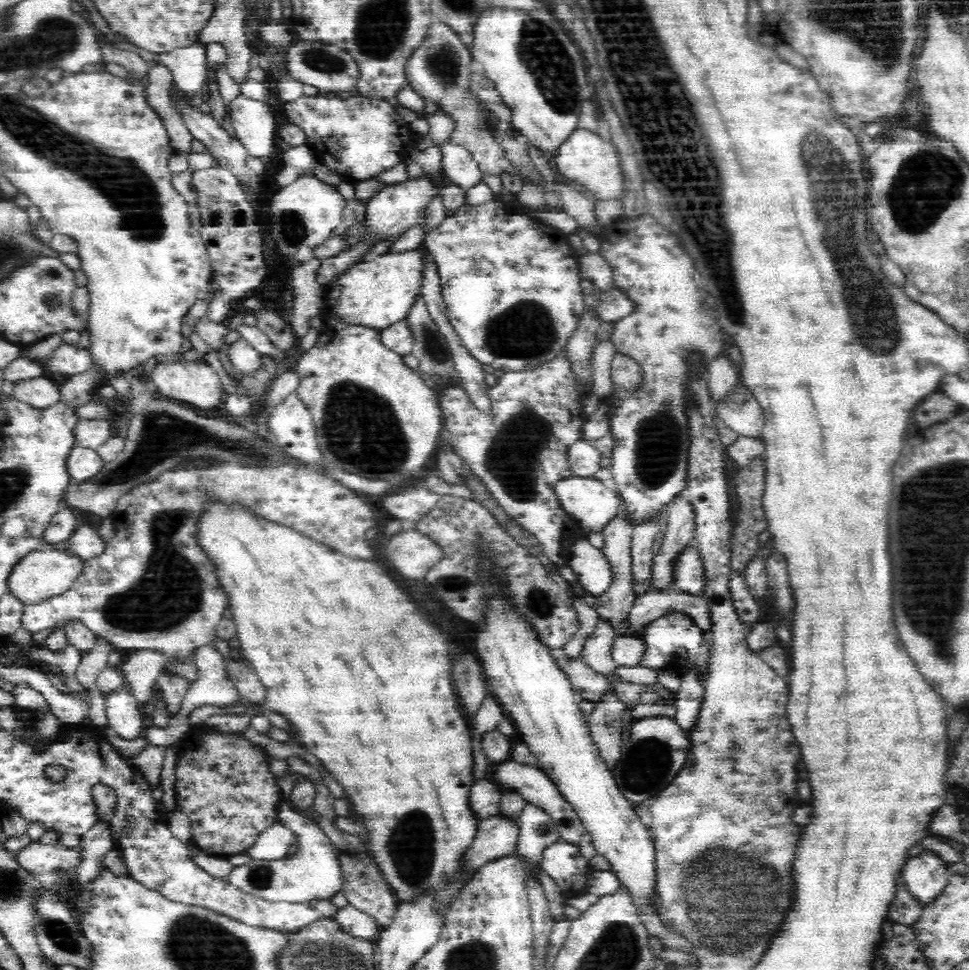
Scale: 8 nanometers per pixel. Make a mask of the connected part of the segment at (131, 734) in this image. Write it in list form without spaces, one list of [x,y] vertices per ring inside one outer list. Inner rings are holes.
[[[127,683],[120,690],[114,690],[106,696],[105,710],[107,726],[112,727],[118,736],[126,740],[136,740],[144,736],[147,720]]]

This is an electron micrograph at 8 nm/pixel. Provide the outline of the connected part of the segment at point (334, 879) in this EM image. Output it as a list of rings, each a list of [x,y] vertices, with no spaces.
[[[285,802],[278,806],[277,822],[290,828],[294,835],[296,835],[296,854],[294,856],[286,856],[278,860],[254,860],[252,859],[248,864],[241,866],[233,866],[227,880],[236,888],[254,895],[259,899],[264,899],[270,902],[287,902],[287,903],[304,903],[316,902],[316,900],[326,899],[334,896],[338,890],[343,890],[342,871],[340,864],[338,864],[338,851],[335,846],[332,846],[330,838],[309,818],[302,816],[296,812],[294,808],[290,807]]]

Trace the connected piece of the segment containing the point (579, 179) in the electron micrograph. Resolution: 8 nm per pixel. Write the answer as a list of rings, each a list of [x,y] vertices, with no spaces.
[[[578,128],[557,148],[557,154],[553,156],[553,164],[556,164],[555,169],[561,178],[572,181],[582,191],[590,190],[597,200],[614,200],[625,196],[622,188],[623,172],[618,168],[620,166],[618,154],[608,144],[608,140],[598,133]]]

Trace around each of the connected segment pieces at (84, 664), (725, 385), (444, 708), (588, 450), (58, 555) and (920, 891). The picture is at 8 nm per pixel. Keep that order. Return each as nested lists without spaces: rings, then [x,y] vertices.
[[[96,640],[94,648],[91,648],[78,664],[75,675],[76,680],[85,688],[96,688],[98,675],[104,668],[108,668],[108,654],[113,645],[105,640]]]
[[[716,355],[707,364],[704,381],[708,383],[708,391],[714,404],[719,403],[733,386],[740,384],[736,366],[726,356],[720,355]]]
[[[210,504],[210,512],[202,516],[202,524],[198,524],[198,545],[210,559],[212,566],[216,566],[216,576],[230,598],[228,608],[234,614],[233,619],[237,626],[237,637],[242,648],[242,656],[256,671],[262,684],[267,688],[266,698],[263,703],[229,704],[224,707],[204,704],[190,712],[190,724],[192,726],[204,723],[212,715],[224,714],[253,714],[258,715],[262,708],[274,710],[284,714],[289,722],[298,730],[300,744],[304,744],[310,753],[316,756],[326,770],[344,786],[348,794],[348,802],[352,804],[354,812],[358,816],[364,816],[364,825],[370,830],[372,838],[372,854],[376,860],[376,867],[384,874],[386,884],[396,892],[400,900],[416,898],[428,888],[442,888],[444,884],[444,896],[440,896],[442,902],[450,902],[461,895],[461,890],[470,876],[464,880],[456,880],[456,886],[446,886],[448,876],[456,878],[456,870],[462,864],[462,854],[469,850],[477,834],[479,821],[469,809],[469,796],[471,786],[476,782],[472,780],[472,737],[468,724],[464,722],[464,716],[460,712],[460,700],[451,677],[453,658],[449,656],[447,639],[430,620],[422,617],[421,610],[414,602],[410,602],[408,596],[402,594],[398,584],[386,574],[386,570],[378,562],[366,562],[366,560],[352,560],[346,556],[338,556],[338,552],[330,552],[330,548],[322,548],[322,544],[314,544],[314,540],[306,540],[306,536],[298,536],[292,528],[270,524],[268,520],[254,520],[246,508],[230,508],[230,504]]]
[[[584,437],[569,446],[567,455],[571,473],[574,476],[581,478],[595,477],[601,470],[602,453],[593,445],[593,441],[588,441]]]
[[[38,548],[29,552],[17,562],[8,578],[10,592],[18,597],[22,605],[39,604],[40,601],[49,600],[52,596],[59,596],[66,592],[77,576],[81,575],[84,559],[75,554],[67,554],[58,548]]]
[[[922,851],[906,862],[901,880],[910,895],[914,895],[914,899],[922,903],[922,907],[928,907],[934,902],[948,884],[946,864],[932,851]]]

